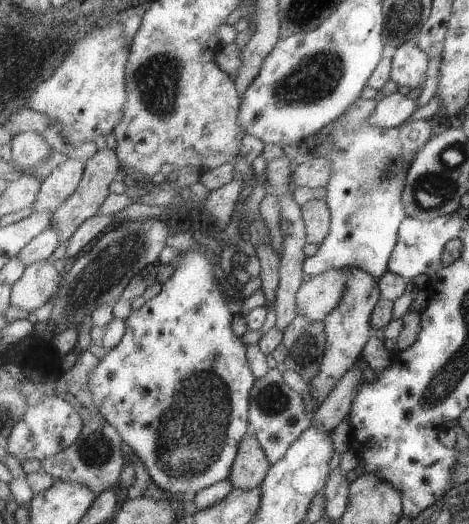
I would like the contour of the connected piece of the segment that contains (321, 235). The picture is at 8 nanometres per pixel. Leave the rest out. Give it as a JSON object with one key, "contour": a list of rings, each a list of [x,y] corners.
{"contour":[[[313,199],[305,202],[302,209],[307,227],[307,243],[320,248],[332,231],[330,207],[323,199]]]}

